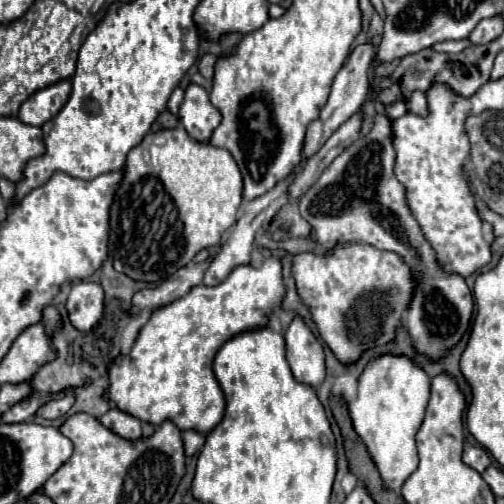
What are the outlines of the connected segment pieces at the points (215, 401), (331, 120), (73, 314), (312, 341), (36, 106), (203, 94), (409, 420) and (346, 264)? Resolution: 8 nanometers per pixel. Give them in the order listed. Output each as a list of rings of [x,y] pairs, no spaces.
[[[267,259],[259,269],[253,269],[251,265],[239,265],[223,283],[215,287],[197,285],[185,297],[157,307],[151,319],[141,327],[131,351],[121,355],[119,361],[109,363],[109,387],[103,397],[139,421],[161,425],[171,419],[181,431],[191,429],[197,433],[209,433],[225,413],[225,397],[213,375],[213,357],[217,349],[243,331],[267,325],[273,307],[281,303],[283,291],[281,263],[279,259]]]
[[[371,41],[359,45],[353,49],[353,53],[349,55],[345,67],[337,73],[335,81],[333,81],[333,87],[331,87],[331,95],[329,95],[329,101],[327,105],[321,109],[321,115],[319,119],[315,119],[309,129],[307,129],[307,139],[305,139],[305,151],[303,151],[303,157],[309,157],[313,155],[329,137],[331,133],[335,133],[353,113],[357,113],[363,105],[363,101],[367,99],[367,93],[369,93],[369,65],[373,61],[373,55],[375,55],[375,45]]]
[[[75,281],[67,297],[67,311],[71,323],[79,331],[89,331],[103,315],[103,287],[93,281]]]
[[[293,317],[285,331],[287,361],[297,381],[317,387],[325,379],[325,353],[303,317]]]
[[[59,81],[45,89],[35,91],[19,109],[19,119],[27,125],[41,127],[45,121],[55,117],[71,95],[71,81]]]
[[[189,83],[179,109],[179,121],[195,141],[209,143],[209,137],[221,123],[221,113],[211,103],[209,93],[201,85]]]
[[[377,355],[369,359],[359,375],[359,389],[355,401],[349,403],[349,413],[357,435],[367,445],[385,485],[399,491],[405,477],[419,465],[415,433],[425,417],[425,405],[429,401],[429,375],[407,355]]]
[[[347,243],[323,257],[313,253],[293,257],[293,277],[323,341],[343,363],[353,363],[367,347],[391,341],[413,293],[409,267],[395,253],[359,243]]]

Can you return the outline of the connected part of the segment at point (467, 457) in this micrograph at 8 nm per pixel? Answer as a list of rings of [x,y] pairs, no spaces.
[[[465,447],[463,461],[479,473],[483,473],[491,465],[491,457],[483,447]]]

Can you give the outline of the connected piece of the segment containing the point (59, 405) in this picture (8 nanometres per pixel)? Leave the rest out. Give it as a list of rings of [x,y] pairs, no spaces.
[[[65,393],[65,397],[61,397],[61,399],[47,401],[41,415],[45,419],[57,419],[57,417],[65,415],[73,407],[73,403],[75,403],[75,393]]]

